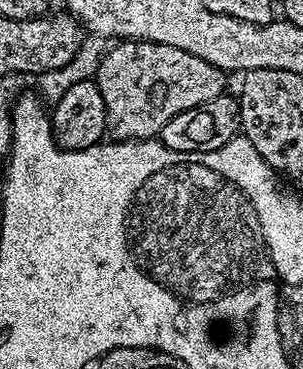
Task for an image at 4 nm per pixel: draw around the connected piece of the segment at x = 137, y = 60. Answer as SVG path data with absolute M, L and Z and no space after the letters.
M122 40L117 48L104 55L96 75L100 96L104 96L106 105L109 137L114 140L157 139L164 124L168 124L172 116L180 116L180 112L188 112L188 108L196 108L208 100L220 97L227 89L226 78L223 70L208 64L208 60L200 60L200 56L192 56L180 48L172 48L159 42Z

